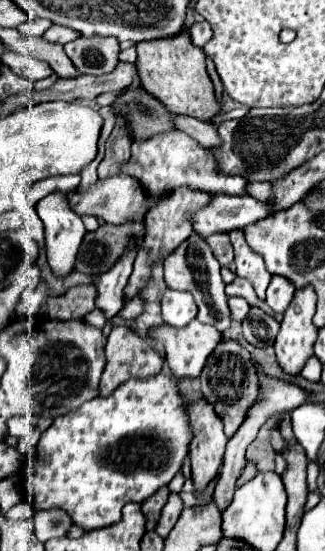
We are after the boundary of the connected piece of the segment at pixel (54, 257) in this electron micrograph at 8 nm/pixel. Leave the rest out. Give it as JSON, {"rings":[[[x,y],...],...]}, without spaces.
{"rings":[[[55,191],[43,197],[37,213],[45,225],[45,247],[49,265],[57,275],[67,275],[77,257],[83,235],[87,233],[81,217],[67,205],[67,195]]]}

